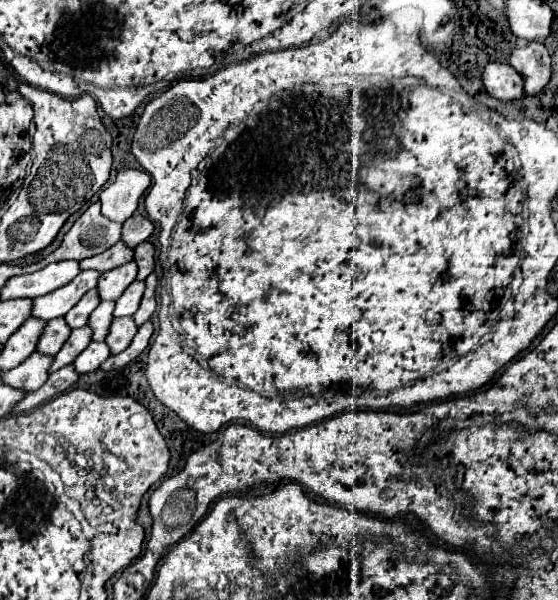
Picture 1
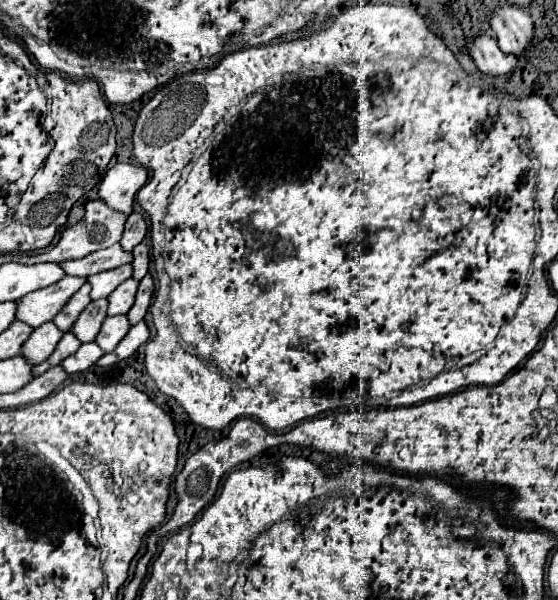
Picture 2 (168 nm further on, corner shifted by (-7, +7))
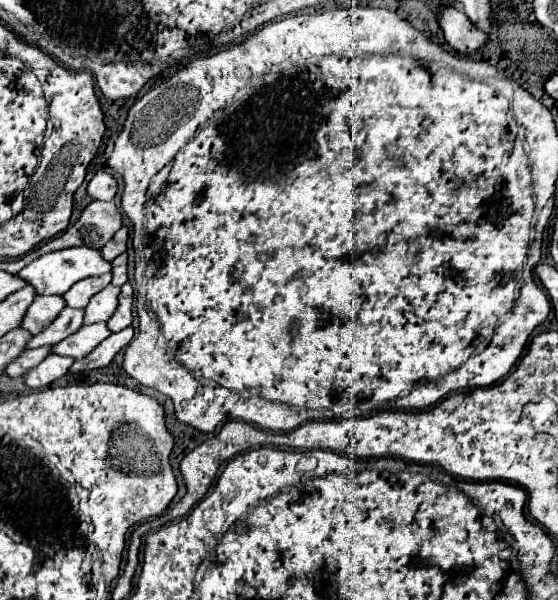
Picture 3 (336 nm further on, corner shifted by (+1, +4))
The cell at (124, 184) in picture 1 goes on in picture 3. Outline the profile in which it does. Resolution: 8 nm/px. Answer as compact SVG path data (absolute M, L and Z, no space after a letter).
M102 169L96 171L96 175L90 181L90 197L100 199L100 201L112 201L116 191L118 191L116 179Z

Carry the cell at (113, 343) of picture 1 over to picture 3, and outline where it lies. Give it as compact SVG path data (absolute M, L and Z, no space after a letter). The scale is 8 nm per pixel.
M94 323L94 325L82 325L74 335L68 335L62 339L62 343L56 343L52 351L56 355L68 355L72 359L82 359L82 355L88 355L102 339L106 339L110 331L106 331L106 323Z

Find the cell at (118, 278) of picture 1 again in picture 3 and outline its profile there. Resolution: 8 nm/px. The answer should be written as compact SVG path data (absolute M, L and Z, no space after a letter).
M110 273L90 277L90 279L82 279L82 283L76 283L74 287L70 287L70 291L66 291L66 295L62 295L66 307L84 309L88 305L90 297L96 295L98 291L102 291L106 285L110 285L110 281L112 281Z

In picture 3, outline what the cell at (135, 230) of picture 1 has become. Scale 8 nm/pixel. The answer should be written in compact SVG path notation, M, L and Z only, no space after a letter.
M128 227L118 229L118 233L102 247L102 257L106 261L112 261L114 257L118 257L120 253L126 251L126 241L128 241Z

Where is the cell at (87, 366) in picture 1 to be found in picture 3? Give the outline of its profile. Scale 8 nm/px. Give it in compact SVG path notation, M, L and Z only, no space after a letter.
M50 353L40 365L28 369L28 371L22 375L24 385L30 387L30 389L42 389L42 387L46 387L48 383L52 383L54 379L60 379L62 375L66 375L72 361L74 361L74 359L70 359L70 357L60 357L60 355Z

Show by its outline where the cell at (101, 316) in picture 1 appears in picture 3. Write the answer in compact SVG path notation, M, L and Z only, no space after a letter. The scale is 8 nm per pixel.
M64 307L60 311L60 315L38 335L34 335L26 347L42 347L42 345L52 345L52 343L60 343L62 339L66 339L66 335L72 335L74 331L78 331L78 327L82 327L82 311L74 311Z

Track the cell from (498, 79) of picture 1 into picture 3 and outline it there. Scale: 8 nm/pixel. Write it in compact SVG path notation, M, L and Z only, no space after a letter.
M440 5L436 17L444 31L446 43L452 45L456 51L472 55L486 43L486 35L470 19L466 19L466 15L458 7Z

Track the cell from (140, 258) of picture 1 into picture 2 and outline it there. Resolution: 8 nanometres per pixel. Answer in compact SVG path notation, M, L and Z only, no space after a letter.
M142 242L142 244L138 244L138 246L132 250L132 254L134 254L134 262L132 262L132 266L134 266L134 274L132 274L132 278L142 280L142 278L146 276L146 272L148 272L148 266L150 266L148 246Z

